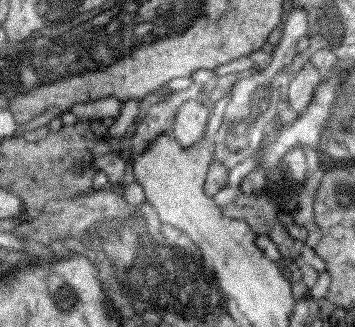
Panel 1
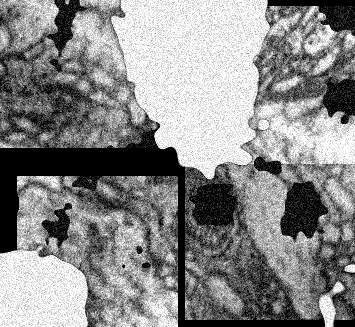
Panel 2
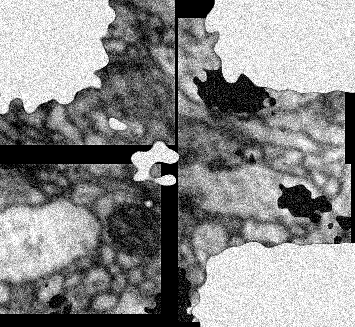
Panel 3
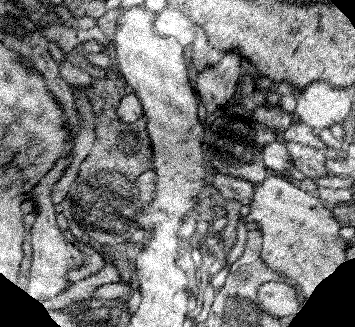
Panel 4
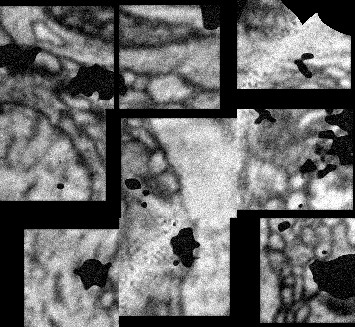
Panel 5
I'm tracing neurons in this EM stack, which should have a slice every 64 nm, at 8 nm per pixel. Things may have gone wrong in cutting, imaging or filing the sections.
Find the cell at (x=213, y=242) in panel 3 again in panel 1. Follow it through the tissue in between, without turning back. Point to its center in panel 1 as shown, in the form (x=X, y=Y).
(x=190, y=125)

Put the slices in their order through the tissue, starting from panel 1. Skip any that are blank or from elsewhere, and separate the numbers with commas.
1, 2, 5, 4, 3

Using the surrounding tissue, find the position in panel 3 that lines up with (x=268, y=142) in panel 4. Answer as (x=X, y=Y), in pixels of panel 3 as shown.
(x=122, y=258)

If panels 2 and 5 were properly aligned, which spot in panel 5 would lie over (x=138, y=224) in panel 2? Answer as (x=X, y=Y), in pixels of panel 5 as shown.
(x=89, y=187)

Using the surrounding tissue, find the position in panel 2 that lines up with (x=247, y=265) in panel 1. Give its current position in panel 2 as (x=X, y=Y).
(x=271, y=195)

